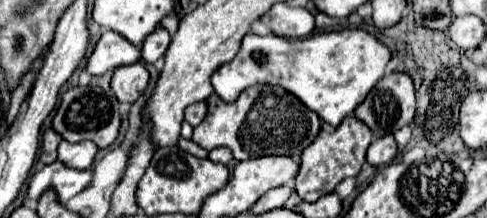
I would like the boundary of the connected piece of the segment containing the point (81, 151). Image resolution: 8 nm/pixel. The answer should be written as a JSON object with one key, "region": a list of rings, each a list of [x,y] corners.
{"region":[[[63,140],[61,146],[59,146],[59,160],[69,168],[89,170],[97,150],[99,148],[89,140],[83,140],[83,142],[77,142],[77,144],[71,144],[71,142]]]}

